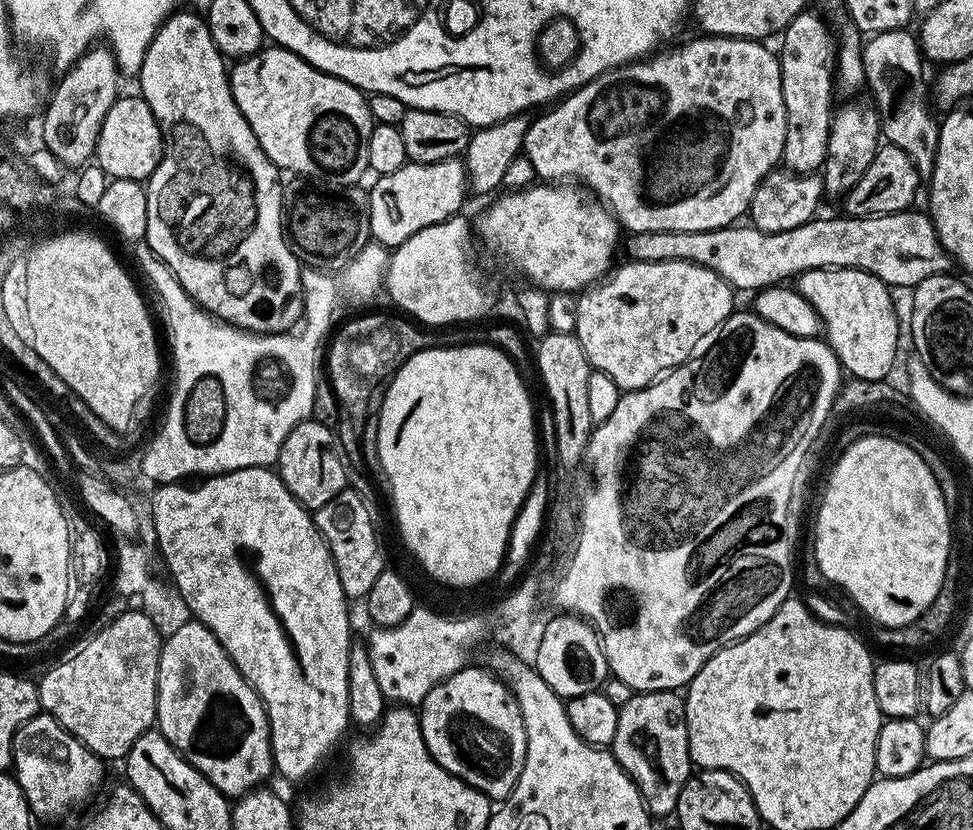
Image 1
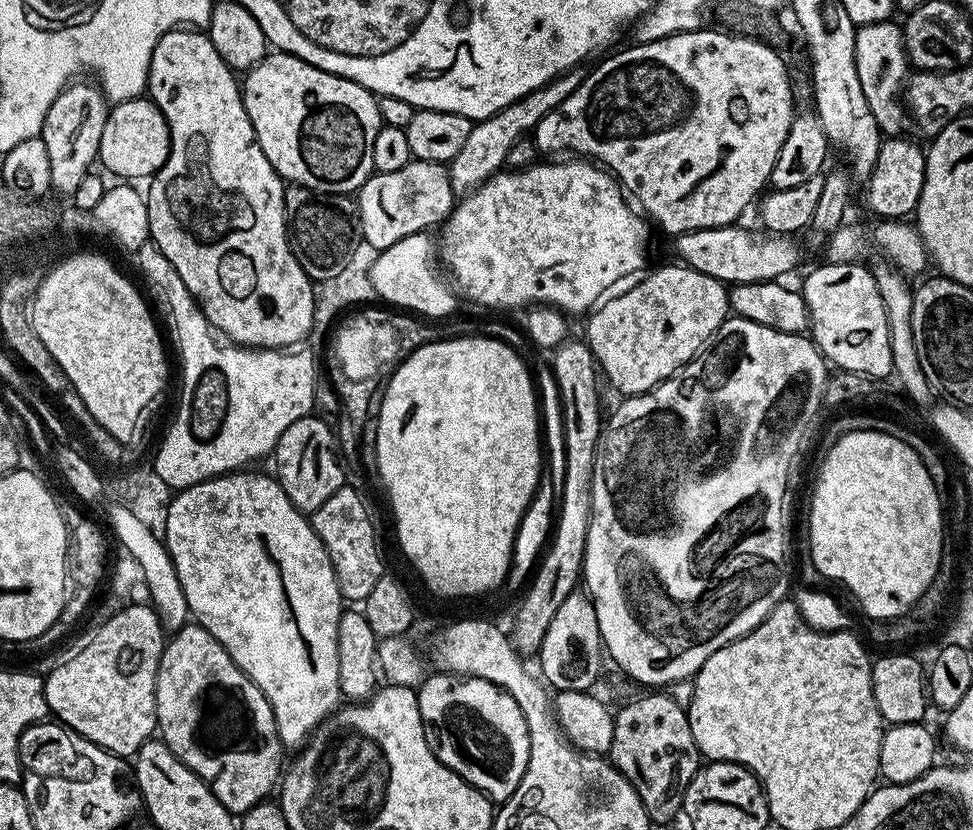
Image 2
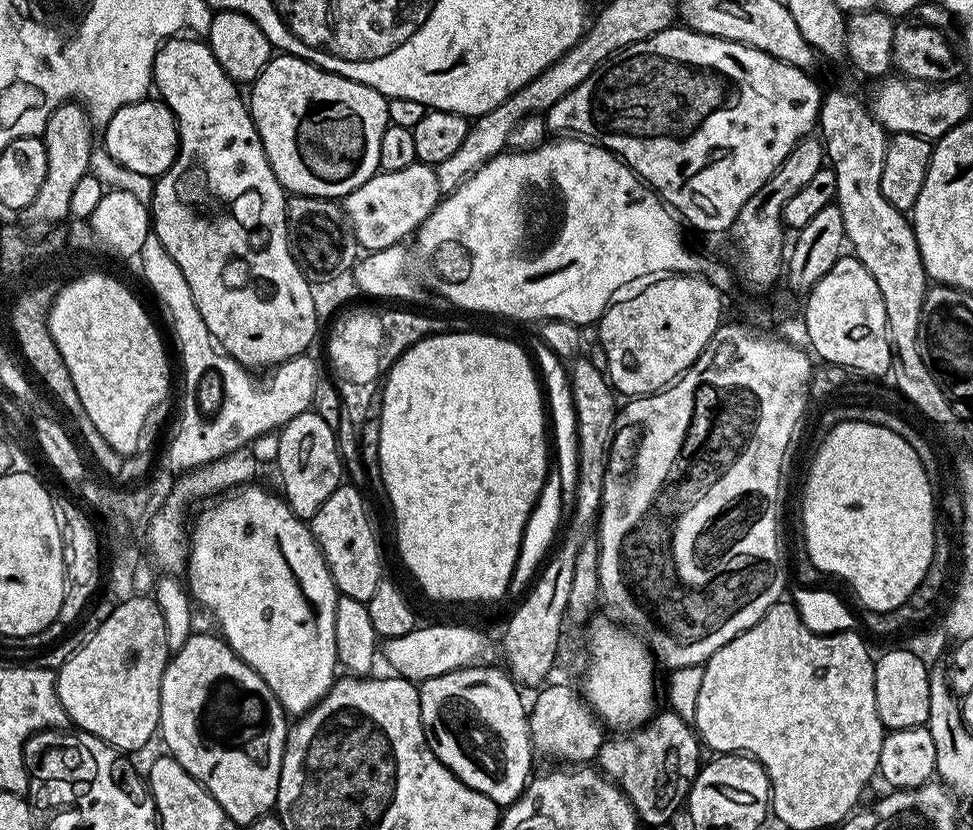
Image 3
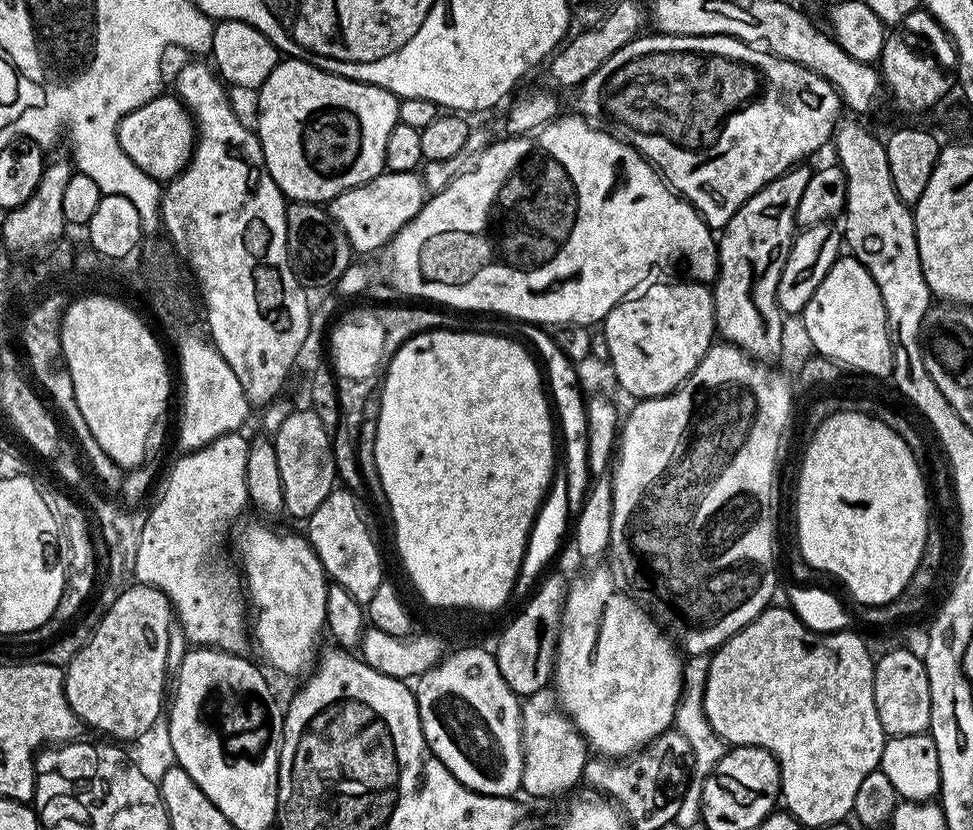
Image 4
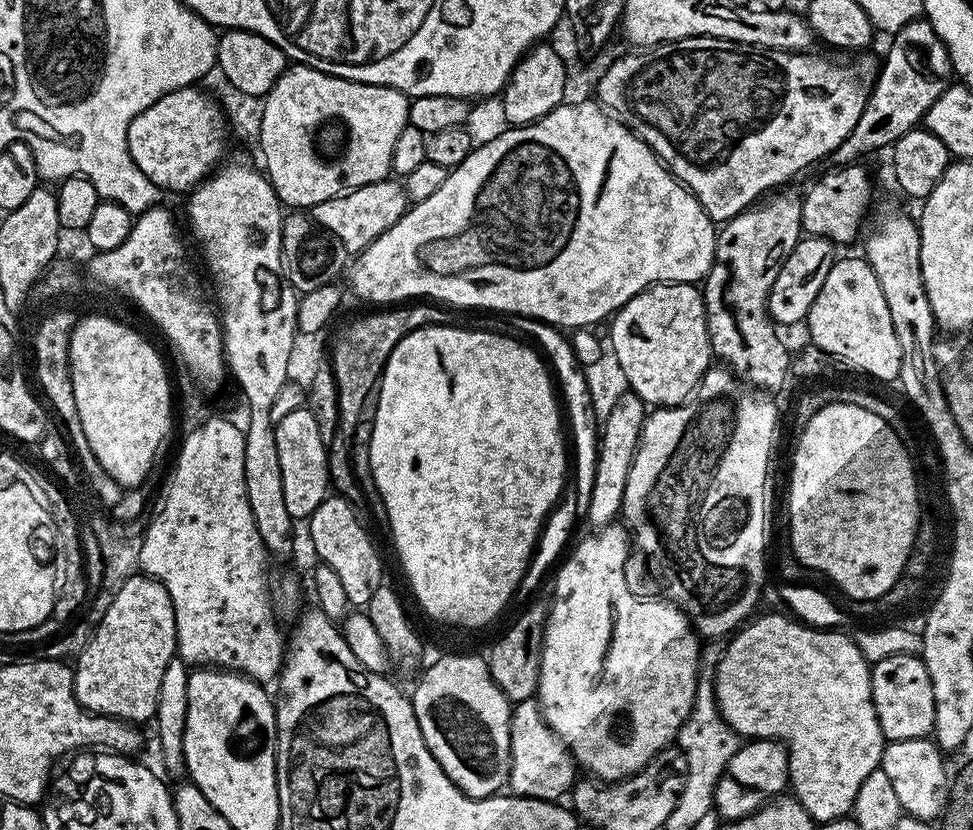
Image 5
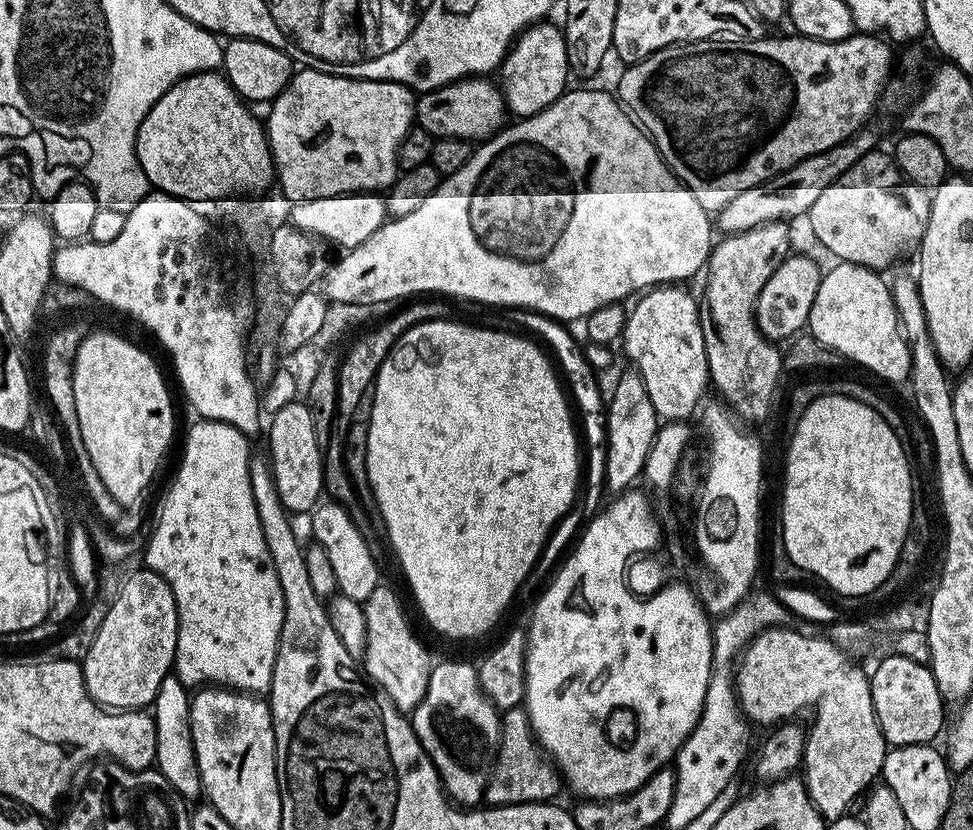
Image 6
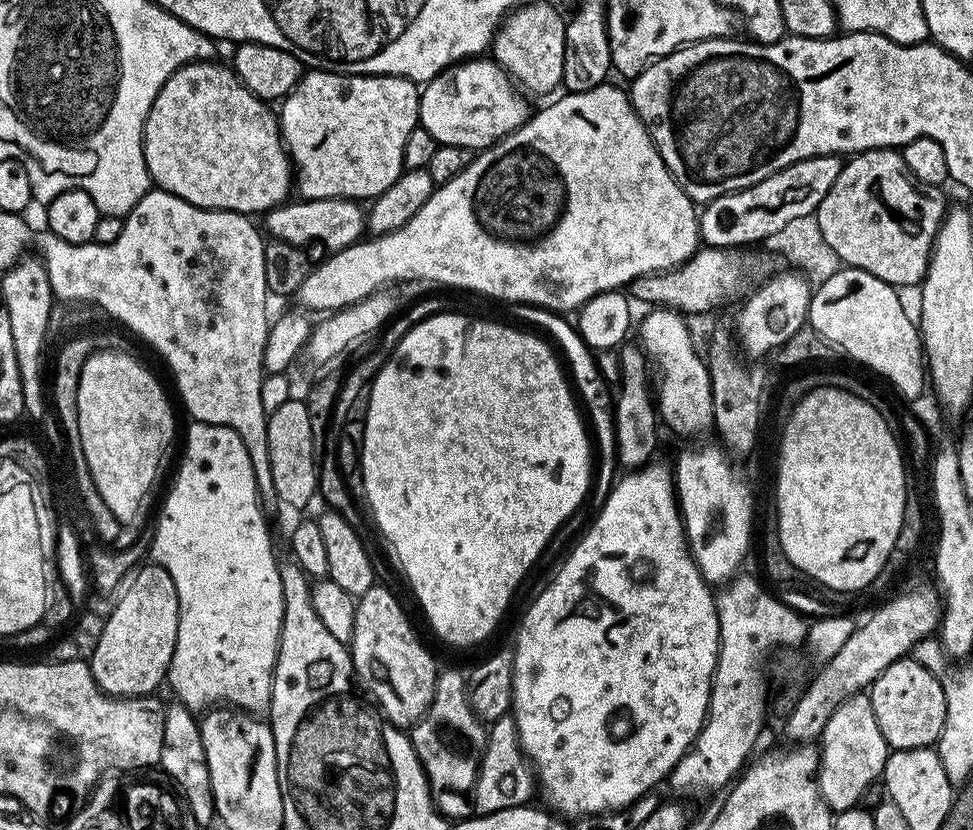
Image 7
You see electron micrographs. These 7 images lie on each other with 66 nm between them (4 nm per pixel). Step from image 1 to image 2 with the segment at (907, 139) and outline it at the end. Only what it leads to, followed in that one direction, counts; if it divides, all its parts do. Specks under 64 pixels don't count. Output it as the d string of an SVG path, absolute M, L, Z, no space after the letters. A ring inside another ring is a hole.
M892 20L859 25L854 54L858 82L862 82L862 94L866 94L866 102L870 102L870 114L874 114L874 122L878 122L881 133L889 137L901 135L905 131L903 128L910 124L907 107L901 99L910 75L910 61L904 50L903 27Z

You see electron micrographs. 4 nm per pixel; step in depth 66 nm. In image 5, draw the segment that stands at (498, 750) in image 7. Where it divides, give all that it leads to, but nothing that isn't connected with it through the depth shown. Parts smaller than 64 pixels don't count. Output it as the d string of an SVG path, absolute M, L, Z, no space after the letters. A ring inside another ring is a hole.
M535 699L512 704L510 718L510 774L507 791L514 796L531 800L559 801L572 791L578 779L578 765L572 759L568 747L556 737L554 730L544 720L539 703Z

